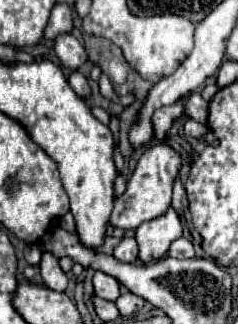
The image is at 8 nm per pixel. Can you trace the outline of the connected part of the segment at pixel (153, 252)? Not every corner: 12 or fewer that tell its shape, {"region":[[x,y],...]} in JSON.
{"region":[[170,209],[136,229],[138,259],[152,263],[168,253],[182,235]]}

